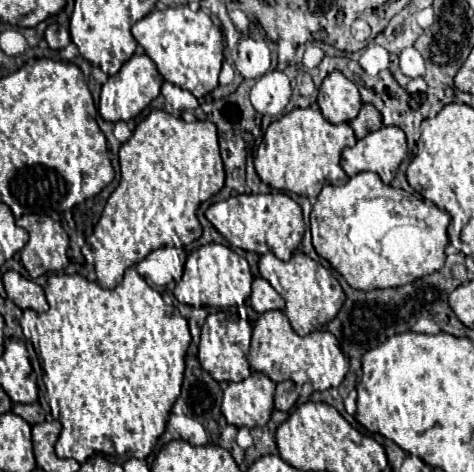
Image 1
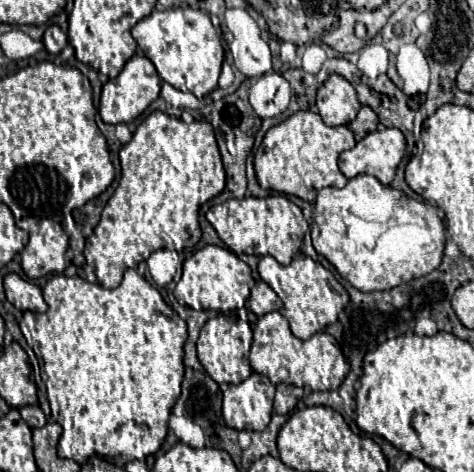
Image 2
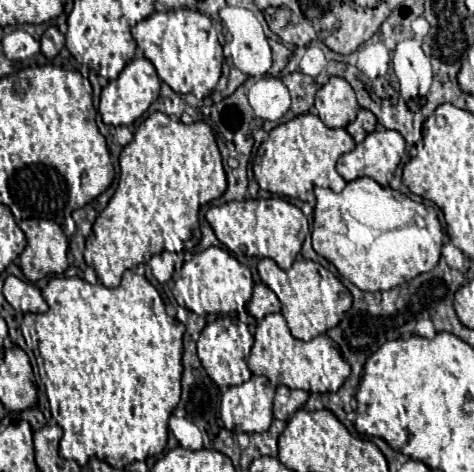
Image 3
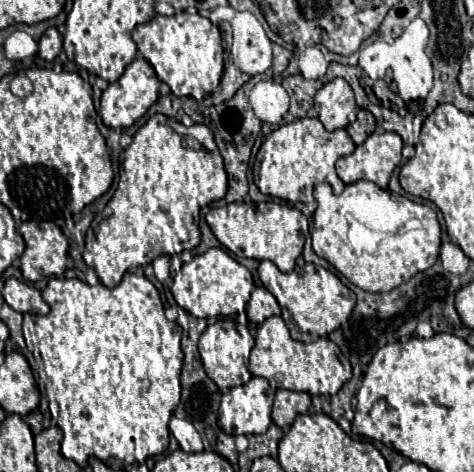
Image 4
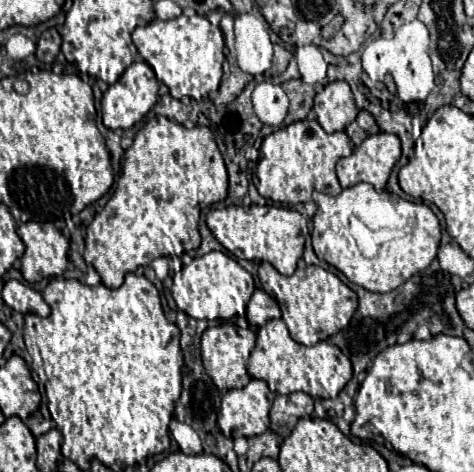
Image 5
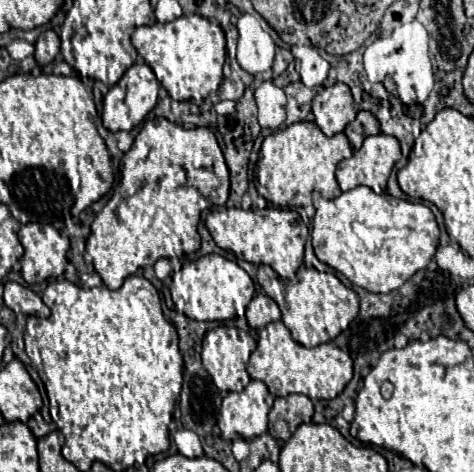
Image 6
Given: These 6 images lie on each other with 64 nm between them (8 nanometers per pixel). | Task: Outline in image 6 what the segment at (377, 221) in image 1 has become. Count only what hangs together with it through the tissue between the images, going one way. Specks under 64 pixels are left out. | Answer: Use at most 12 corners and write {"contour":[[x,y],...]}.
{"contour":[[368,186],[316,206],[318,260],[368,292],[426,268],[424,204]]}

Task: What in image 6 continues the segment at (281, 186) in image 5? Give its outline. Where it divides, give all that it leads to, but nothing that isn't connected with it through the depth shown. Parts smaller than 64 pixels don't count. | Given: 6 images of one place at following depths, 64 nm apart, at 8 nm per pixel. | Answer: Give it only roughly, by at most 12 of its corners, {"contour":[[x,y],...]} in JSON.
{"contour":[[298,122],[264,138],[258,194],[294,208],[340,196],[344,134]]}

